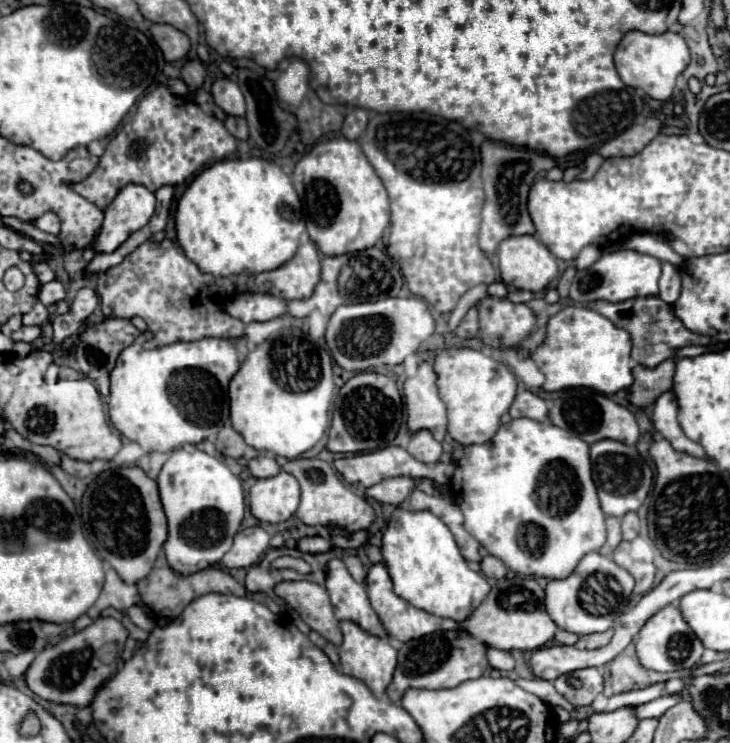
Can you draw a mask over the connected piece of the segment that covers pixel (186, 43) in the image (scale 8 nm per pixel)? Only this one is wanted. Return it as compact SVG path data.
M152 24L150 26L152 38L164 54L164 60L176 62L182 60L190 50L190 40L184 32L172 28L170 24Z

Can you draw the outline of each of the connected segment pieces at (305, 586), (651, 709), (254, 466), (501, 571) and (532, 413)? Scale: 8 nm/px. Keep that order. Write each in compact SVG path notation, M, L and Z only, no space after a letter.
M280 582L276 584L276 594L286 600L312 630L336 646L342 644L340 624L324 586L314 582Z
M666 694L666 696L660 696L648 704L642 704L638 706L638 716L640 718L660 718L668 708L672 708L674 704L678 704L682 700L680 694Z
M258 456L258 458L248 462L248 470L254 478L270 478L270 476L276 476L280 472L280 466L270 456Z
M484 556L484 558L480 560L480 568L482 568L484 576L494 578L494 580L504 578L506 572L508 572L508 568L504 566L504 562L502 562L502 560L496 560L496 556Z
M522 390L516 394L508 414L512 418L532 418L536 422L548 422L548 406L542 398L538 398L536 394L532 394L530 390Z

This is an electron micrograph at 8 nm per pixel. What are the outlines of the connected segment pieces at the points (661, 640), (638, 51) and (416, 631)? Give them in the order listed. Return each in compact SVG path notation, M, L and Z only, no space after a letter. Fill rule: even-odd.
M676 604L664 606L660 612L656 612L638 632L638 638L634 640L638 660L644 668L656 670L656 672L674 672L674 670L690 670L698 664L698 660L704 654L704 646L688 628L686 620L680 616L680 610Z
M626 32L614 52L616 72L624 84L632 88L642 88L650 98L668 100L672 96L678 74L690 64L690 52L686 40L676 32L664 32L658 36L650 36L644 32Z
M374 564L370 570L368 570L368 576L366 576L366 586L368 586L368 598L372 602L372 608L376 610L376 614L380 616L380 622L384 624L386 628L386 634L388 638L394 638L394 640L400 640L400 642L408 642L408 640L414 640L414 638L420 638L420 636L426 636L428 632L436 632L436 630L458 630L458 624L450 618L444 618L444 624L438 616L432 616L424 610L418 610L414 606L410 606L406 600L398 598L394 592L392 592L392 580L388 576L388 570L384 564Z

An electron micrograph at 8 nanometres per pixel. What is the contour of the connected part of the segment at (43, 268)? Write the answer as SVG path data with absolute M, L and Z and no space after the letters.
M36 262L36 264L32 264L32 270L34 270L36 278L38 278L42 284L48 282L48 280L54 280L54 272L52 272L52 268L48 266L48 262Z

